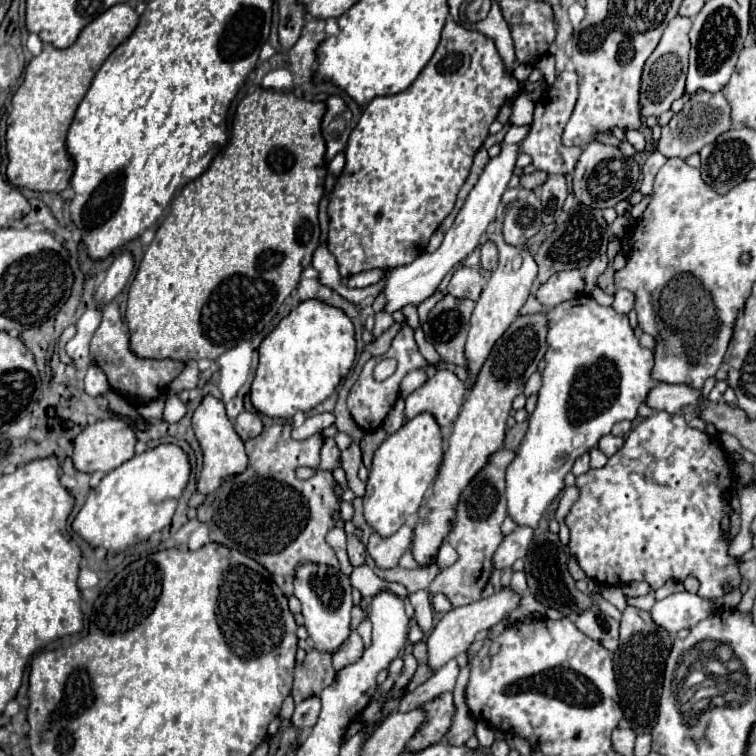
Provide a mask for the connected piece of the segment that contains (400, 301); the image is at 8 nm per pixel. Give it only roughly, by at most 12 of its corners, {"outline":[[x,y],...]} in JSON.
{"outline":[[530,126],[510,128],[436,252],[386,272],[384,312],[430,298],[480,242]]}

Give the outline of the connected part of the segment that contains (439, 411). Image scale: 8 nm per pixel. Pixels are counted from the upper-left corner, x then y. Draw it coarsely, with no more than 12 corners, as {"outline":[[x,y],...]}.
{"outline":[[438,370],[406,398],[404,416],[430,412],[440,426],[456,420],[466,386]]}

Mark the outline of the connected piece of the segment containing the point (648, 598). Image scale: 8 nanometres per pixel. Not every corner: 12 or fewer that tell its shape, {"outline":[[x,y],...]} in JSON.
{"outline":[[652,594],[646,596],[628,596],[630,606],[650,610],[656,598]]}

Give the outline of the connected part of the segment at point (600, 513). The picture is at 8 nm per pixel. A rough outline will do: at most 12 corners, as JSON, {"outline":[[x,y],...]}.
{"outline":[[654,412],[576,480],[568,548],[602,586],[738,588],[728,456]]}

